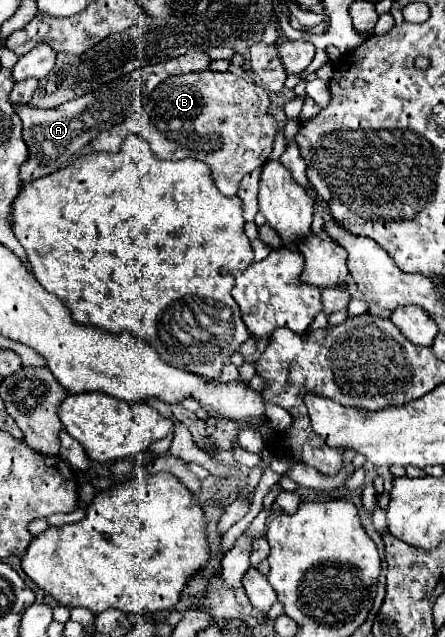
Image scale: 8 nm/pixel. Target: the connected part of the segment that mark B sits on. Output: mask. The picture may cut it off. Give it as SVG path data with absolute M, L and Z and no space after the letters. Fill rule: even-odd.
M198 71L162 81L150 103L132 113L120 125L102 131L92 139L98 153L118 153L126 135L136 133L150 143L158 159L194 157L212 169L216 187L222 195L236 195L246 173L260 169L272 153L276 135L276 117L270 113L268 91L230 71Z

